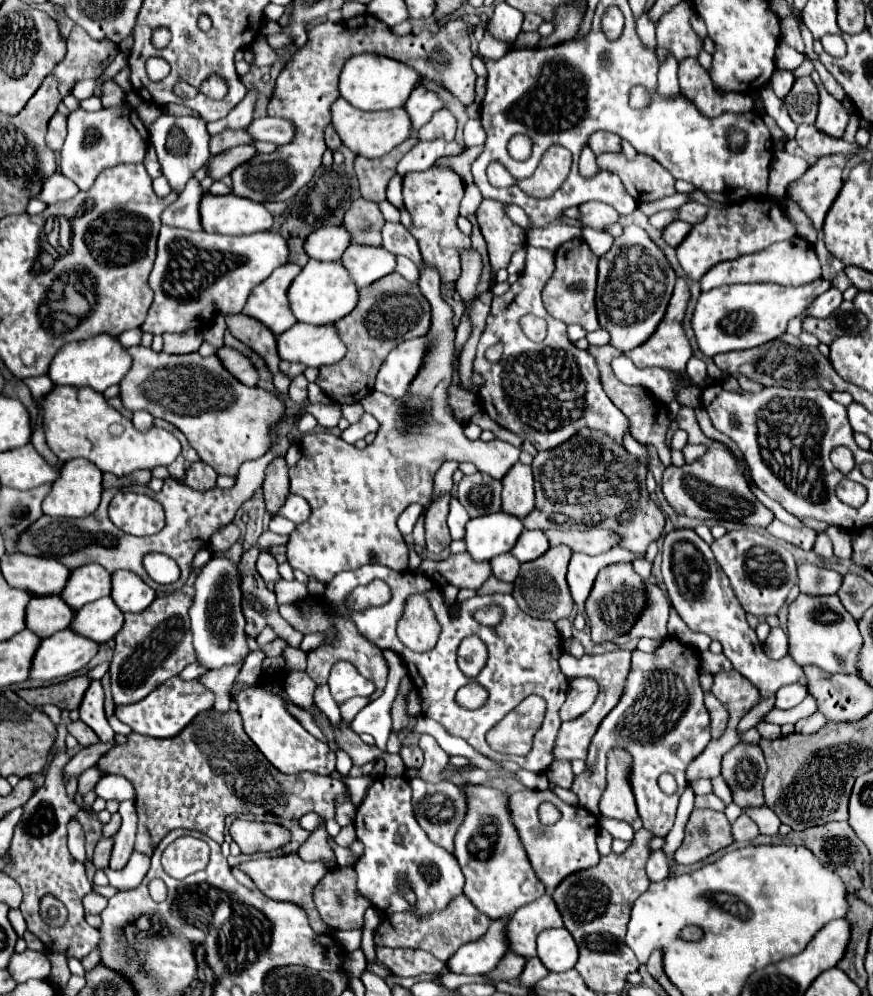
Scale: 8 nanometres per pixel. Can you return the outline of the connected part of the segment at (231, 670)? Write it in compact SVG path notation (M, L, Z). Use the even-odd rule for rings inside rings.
M242 663L226 665L222 669L208 671L202 677L198 677L198 681L202 685L210 687L210 691L216 693L216 709L218 711L228 711L230 709L230 685L234 683L234 677L236 677L240 667L242 667Z

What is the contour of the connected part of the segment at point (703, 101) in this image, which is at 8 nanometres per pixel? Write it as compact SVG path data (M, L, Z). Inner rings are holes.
M682 59L678 79L680 79L680 93L690 101L694 101L696 107L706 117L718 117L724 111L744 113L748 109L753 109L752 98L747 94L732 93L720 97L712 87L710 75L698 63L698 59Z

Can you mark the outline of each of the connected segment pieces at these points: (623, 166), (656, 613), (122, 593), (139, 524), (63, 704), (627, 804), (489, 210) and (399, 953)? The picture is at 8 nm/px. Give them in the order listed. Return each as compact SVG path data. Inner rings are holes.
M602 153L596 161L600 169L616 173L638 203L650 203L676 193L676 179L650 157L638 155L634 161L628 161L622 153Z
M648 583L648 605L646 605L646 609L638 617L638 623L634 625L634 629L628 635L618 637L616 643L626 643L630 639L640 639L640 637L664 641L668 637L668 631L666 631L668 609L670 607L668 607L664 593L658 587Z
M116 571L112 573L112 597L124 613L140 613L154 601L156 593L132 571Z
M116 493L108 507L110 521L132 535L152 535L164 525L164 507L142 493Z
M80 675L80 677L72 677L72 679L58 683L58 685L50 685L50 687L20 689L18 695L34 707L42 707L46 703L52 703L60 709L72 711L72 709L80 707L82 697L88 687L90 687L90 679L86 675Z
M614 747L607 758L607 783L600 799L600 813L604 817L626 821L638 831L642 829L642 821L636 811L634 793L630 793L632 755Z
M484 199L476 211L478 225L488 243L488 255L492 269L504 269L510 263L510 257L526 245L526 233L518 227L508 215L506 205L494 199Z
M378 949L378 961L384 963L398 977L416 977L416 975L438 975L444 969L444 963L434 959L426 951L416 949Z

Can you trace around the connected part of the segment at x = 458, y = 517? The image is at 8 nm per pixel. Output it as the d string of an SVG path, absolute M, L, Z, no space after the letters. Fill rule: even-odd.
M452 497L452 503L450 503L450 515L448 515L448 527L450 527L452 539L464 539L468 519L470 519L470 517L466 515L466 509L458 503L456 497Z

